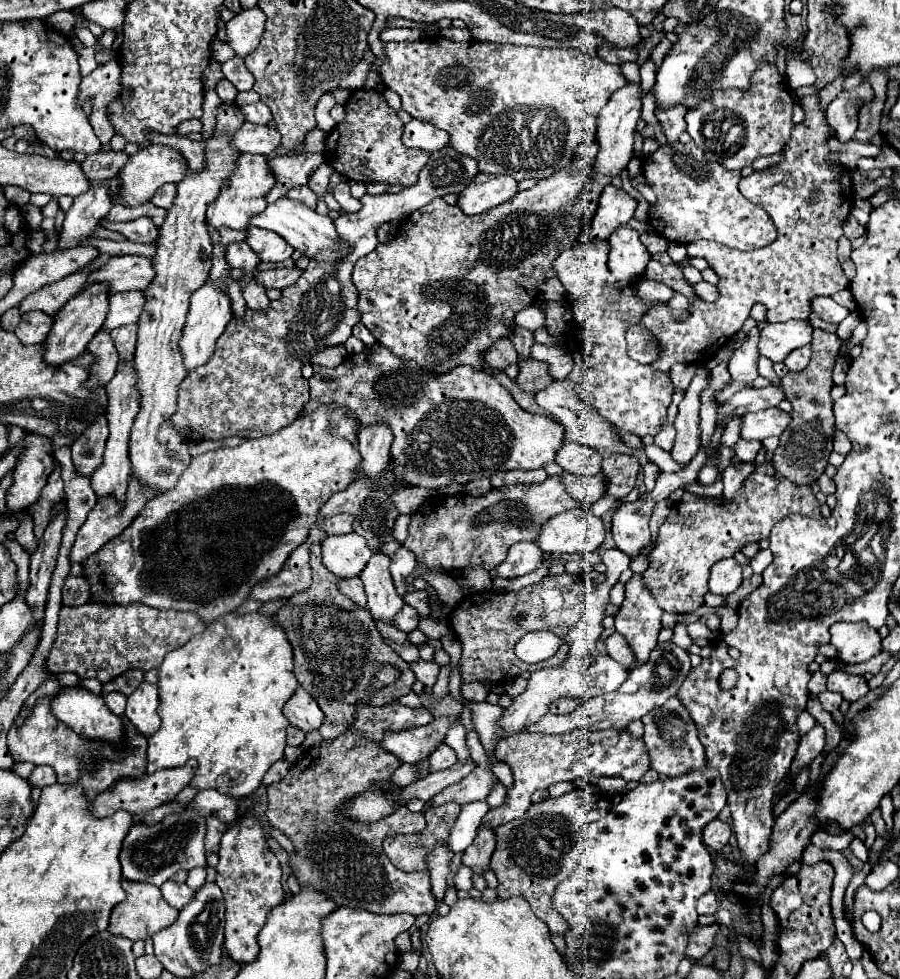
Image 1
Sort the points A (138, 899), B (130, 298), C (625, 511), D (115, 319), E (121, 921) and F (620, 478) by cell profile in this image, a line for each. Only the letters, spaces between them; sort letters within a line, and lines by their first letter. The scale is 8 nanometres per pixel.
A E
B D
C
F

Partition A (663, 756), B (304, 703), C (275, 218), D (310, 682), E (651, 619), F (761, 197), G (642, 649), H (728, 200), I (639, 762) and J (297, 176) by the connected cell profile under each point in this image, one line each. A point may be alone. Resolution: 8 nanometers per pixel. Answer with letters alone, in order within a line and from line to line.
A
B
C
D
E G
F
H
I
J

